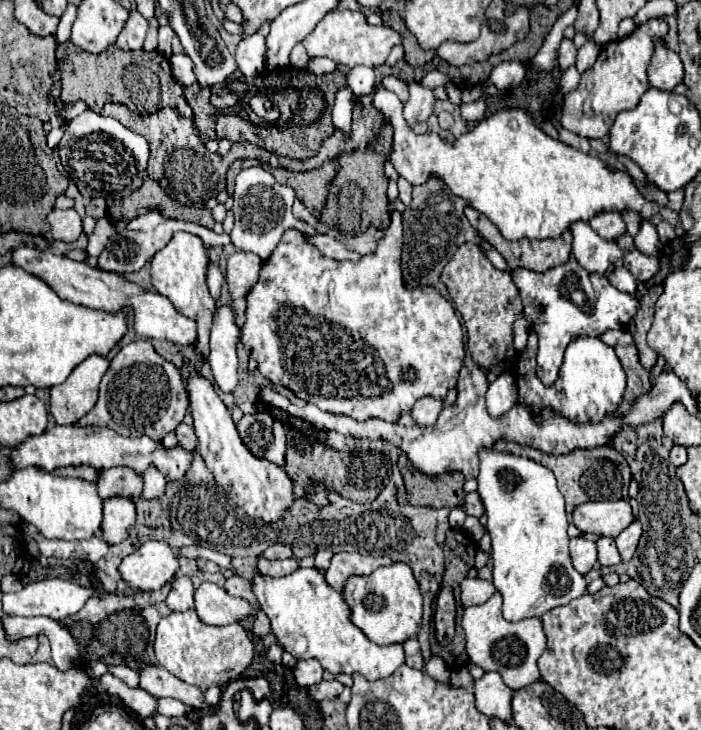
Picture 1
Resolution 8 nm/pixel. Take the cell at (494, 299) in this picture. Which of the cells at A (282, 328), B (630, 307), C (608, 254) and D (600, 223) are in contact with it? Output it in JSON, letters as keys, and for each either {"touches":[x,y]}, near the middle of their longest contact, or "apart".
{"A":{"touches":[456,312]},"B":{"touches":[519,293]},"C":"apart","D":"apart"}

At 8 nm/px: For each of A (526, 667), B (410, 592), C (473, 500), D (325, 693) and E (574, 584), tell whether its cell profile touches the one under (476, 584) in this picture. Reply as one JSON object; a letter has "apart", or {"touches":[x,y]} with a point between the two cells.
{"A":{"touches":[481,603]},"B":"apart","C":"apart","D":"apart","E":{"touches":[494,585]}}

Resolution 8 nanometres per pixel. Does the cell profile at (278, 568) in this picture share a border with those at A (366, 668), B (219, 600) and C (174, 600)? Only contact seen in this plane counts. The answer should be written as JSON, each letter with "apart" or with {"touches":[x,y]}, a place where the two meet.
{"A":{"touches":[279,576]},"B":"apart","C":"apart"}

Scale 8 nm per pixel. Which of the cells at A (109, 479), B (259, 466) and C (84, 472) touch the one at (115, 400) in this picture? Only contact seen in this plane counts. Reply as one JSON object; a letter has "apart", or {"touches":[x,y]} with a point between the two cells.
{"A":"apart","B":{"touches":[185,389]},"C":"apart"}

